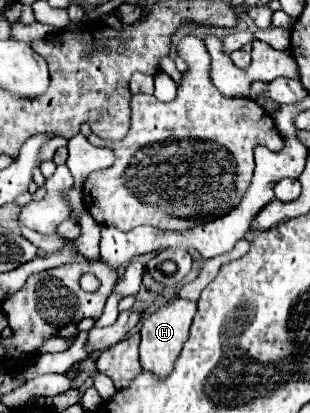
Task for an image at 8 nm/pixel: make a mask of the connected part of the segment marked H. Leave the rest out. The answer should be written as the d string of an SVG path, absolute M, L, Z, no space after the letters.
M177 296L173 300L163 302L153 314L149 314L143 320L141 346L139 346L143 370L155 372L159 378L165 378L173 370L173 362L177 360L177 356L179 356L179 352L189 336L189 328L191 328L195 312L197 312L197 302L191 302L191 300Z

